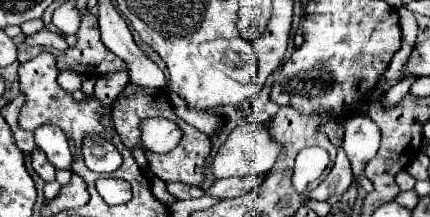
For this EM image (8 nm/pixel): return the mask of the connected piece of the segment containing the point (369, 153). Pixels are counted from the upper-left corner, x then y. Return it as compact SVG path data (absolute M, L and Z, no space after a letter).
M351 116L345 122L343 150L351 162L355 178L365 170L367 162L375 158L379 150L379 138L381 130L369 116Z

